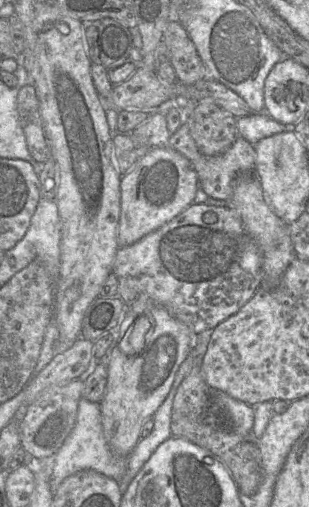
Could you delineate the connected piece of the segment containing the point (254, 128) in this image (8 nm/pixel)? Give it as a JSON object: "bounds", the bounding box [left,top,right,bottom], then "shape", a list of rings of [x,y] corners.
{"bounds":[236,112,293,145],"shape":[[[266,112],[238,117],[236,125],[238,136],[243,137],[253,145],[265,137],[284,132],[293,127],[275,121]]]}

